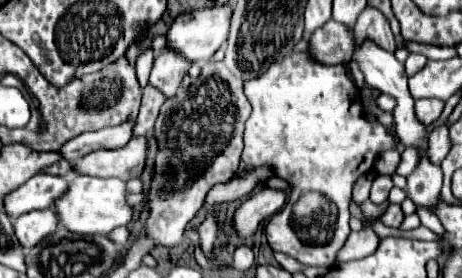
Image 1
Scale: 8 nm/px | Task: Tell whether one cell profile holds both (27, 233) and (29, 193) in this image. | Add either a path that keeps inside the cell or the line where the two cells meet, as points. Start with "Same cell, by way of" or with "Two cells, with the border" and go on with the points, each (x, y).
Two cells, with the border (17, 217), (21, 216), (22, 214), (27, 214), (28, 212), (33, 212), (34, 210), (45, 210), (48, 208), (53, 208)

